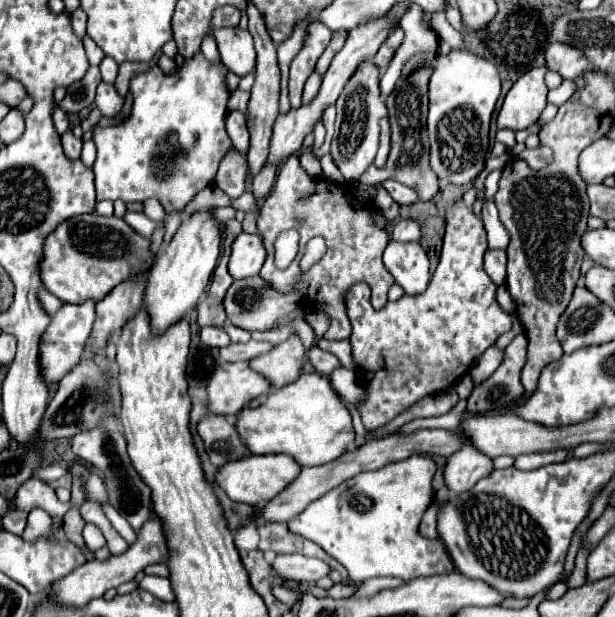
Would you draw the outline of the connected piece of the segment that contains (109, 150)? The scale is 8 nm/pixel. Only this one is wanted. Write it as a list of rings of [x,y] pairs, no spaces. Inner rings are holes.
[[[199,51],[193,59],[185,59],[173,73],[149,67],[133,75],[129,91],[133,95],[133,111],[121,125],[93,127],[97,145],[95,187],[97,201],[123,199],[147,201],[157,199],[165,213],[181,211],[201,189],[215,179],[217,167],[225,153],[233,147],[227,131],[227,73],[223,63],[211,63]]]

